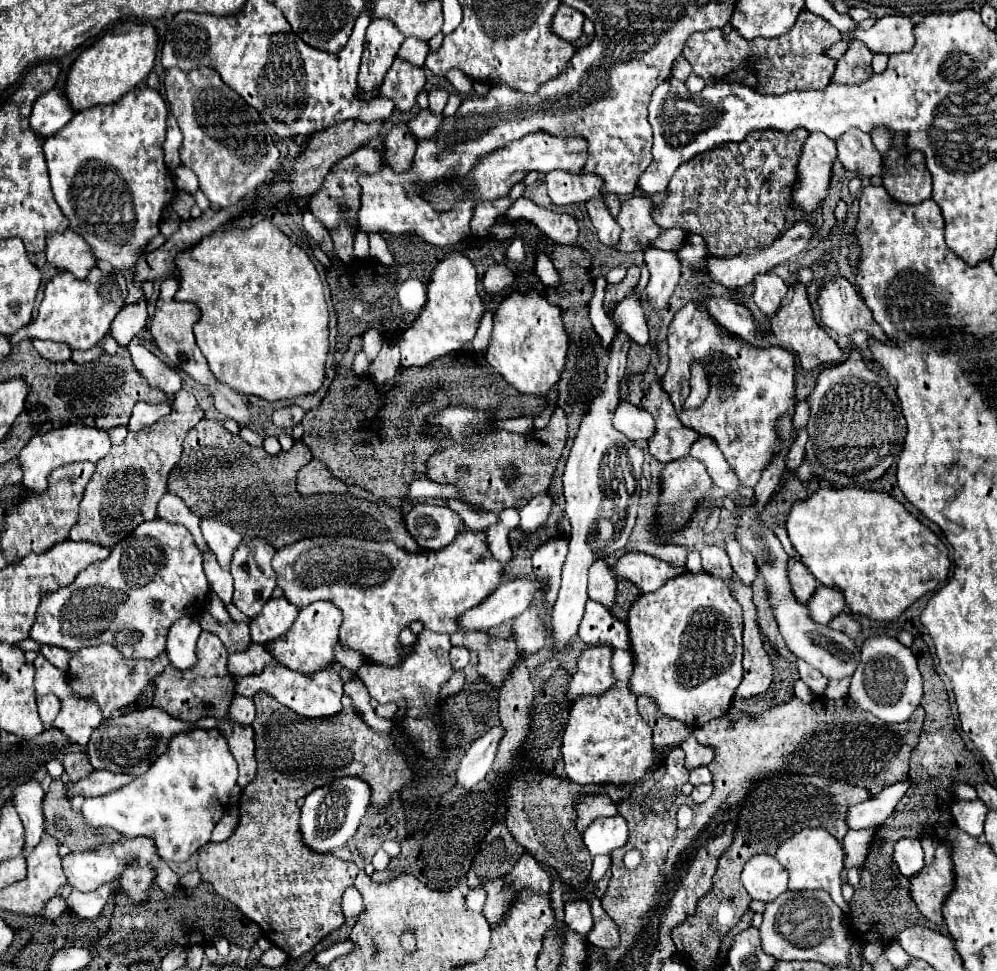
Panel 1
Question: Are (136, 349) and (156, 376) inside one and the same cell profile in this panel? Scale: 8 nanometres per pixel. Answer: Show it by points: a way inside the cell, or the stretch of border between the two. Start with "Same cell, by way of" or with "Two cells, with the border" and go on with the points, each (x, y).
Same cell, by way of (146, 363)

